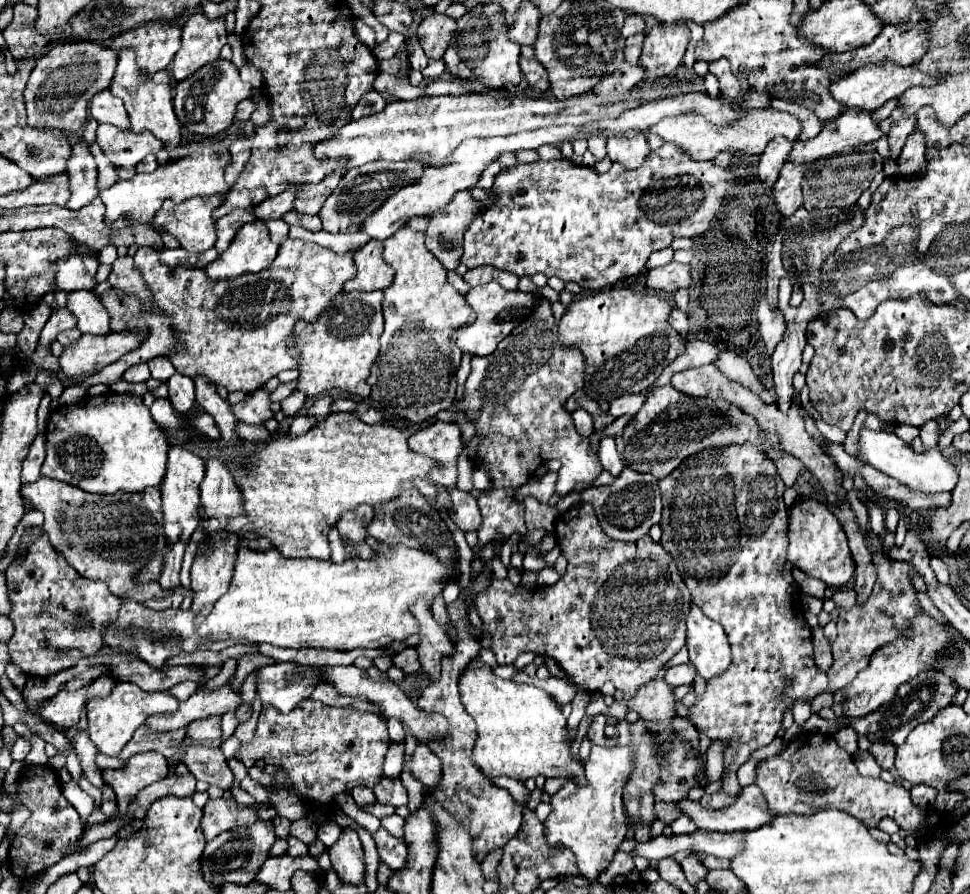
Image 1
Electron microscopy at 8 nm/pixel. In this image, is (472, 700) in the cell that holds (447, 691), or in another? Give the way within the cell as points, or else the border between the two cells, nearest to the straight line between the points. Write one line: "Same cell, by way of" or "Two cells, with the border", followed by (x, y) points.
Two cells, with the border (478, 657), (463, 672), (458, 687), (464, 709), (473, 717), (477, 725), (478, 738), (472, 751), (472, 761), (489, 778)

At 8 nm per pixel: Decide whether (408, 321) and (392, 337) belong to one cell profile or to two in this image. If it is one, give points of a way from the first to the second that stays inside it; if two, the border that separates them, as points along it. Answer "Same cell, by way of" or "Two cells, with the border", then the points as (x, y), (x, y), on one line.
Same cell, by way of (397, 340)

